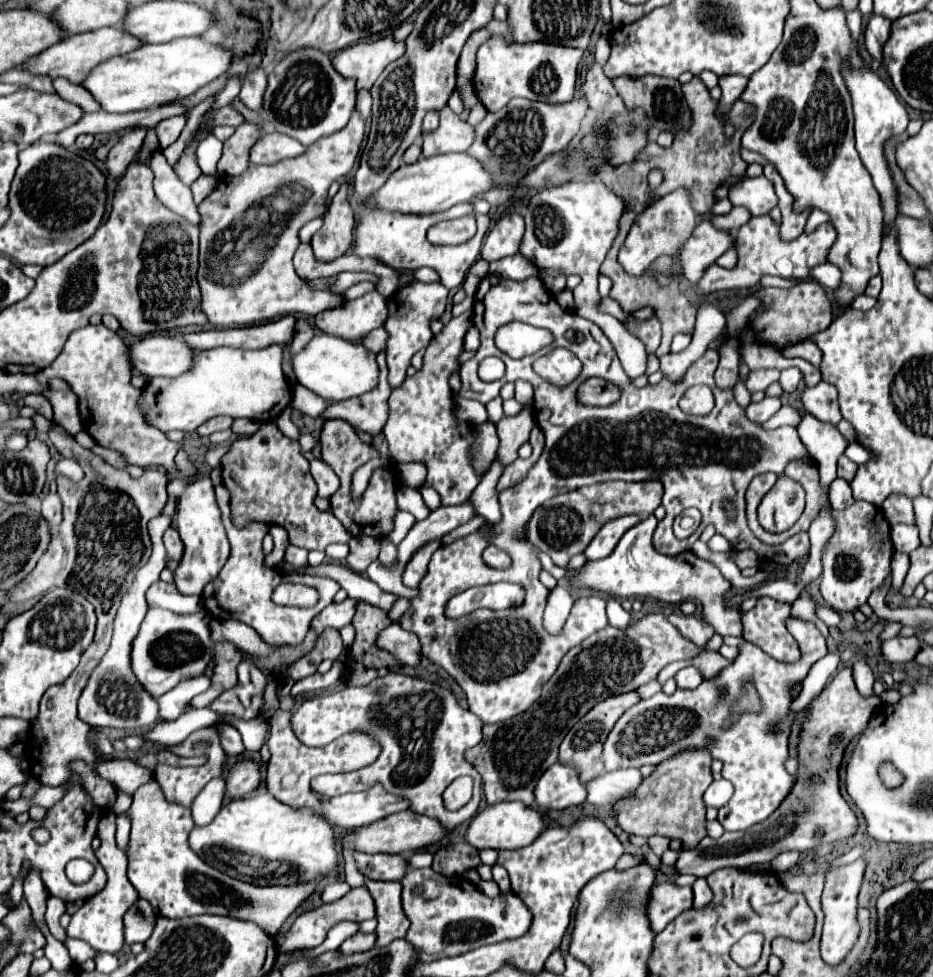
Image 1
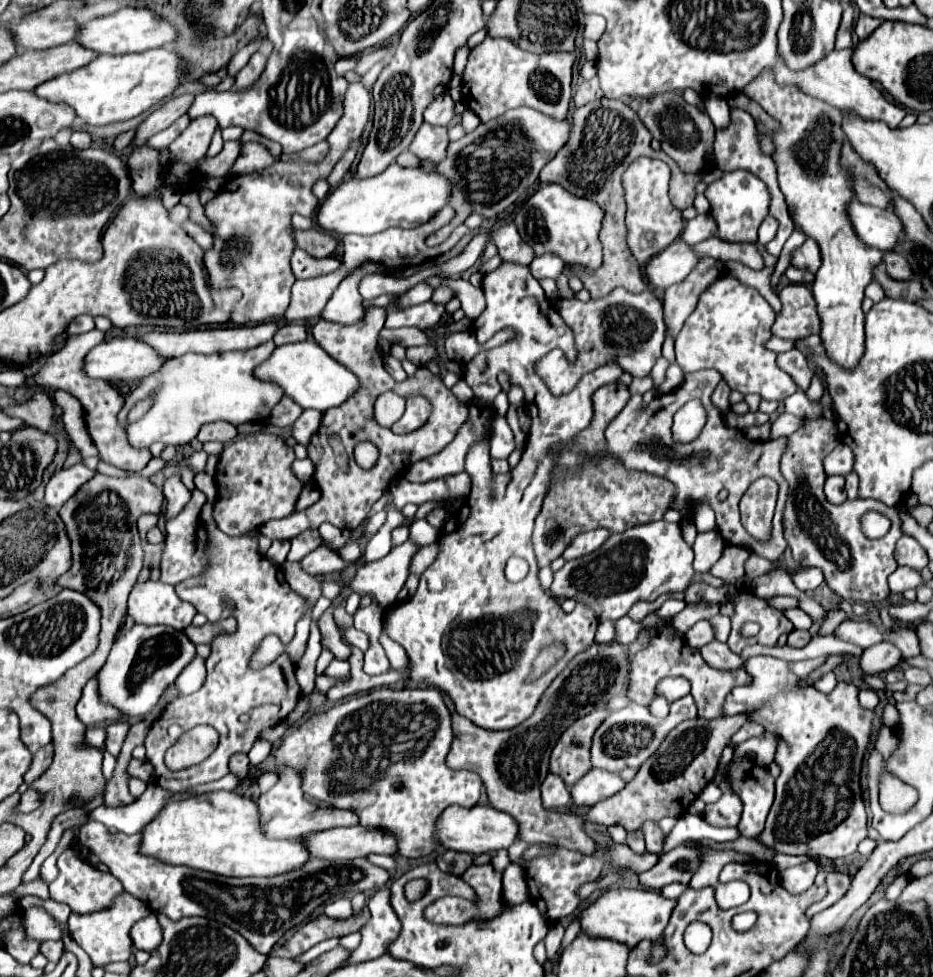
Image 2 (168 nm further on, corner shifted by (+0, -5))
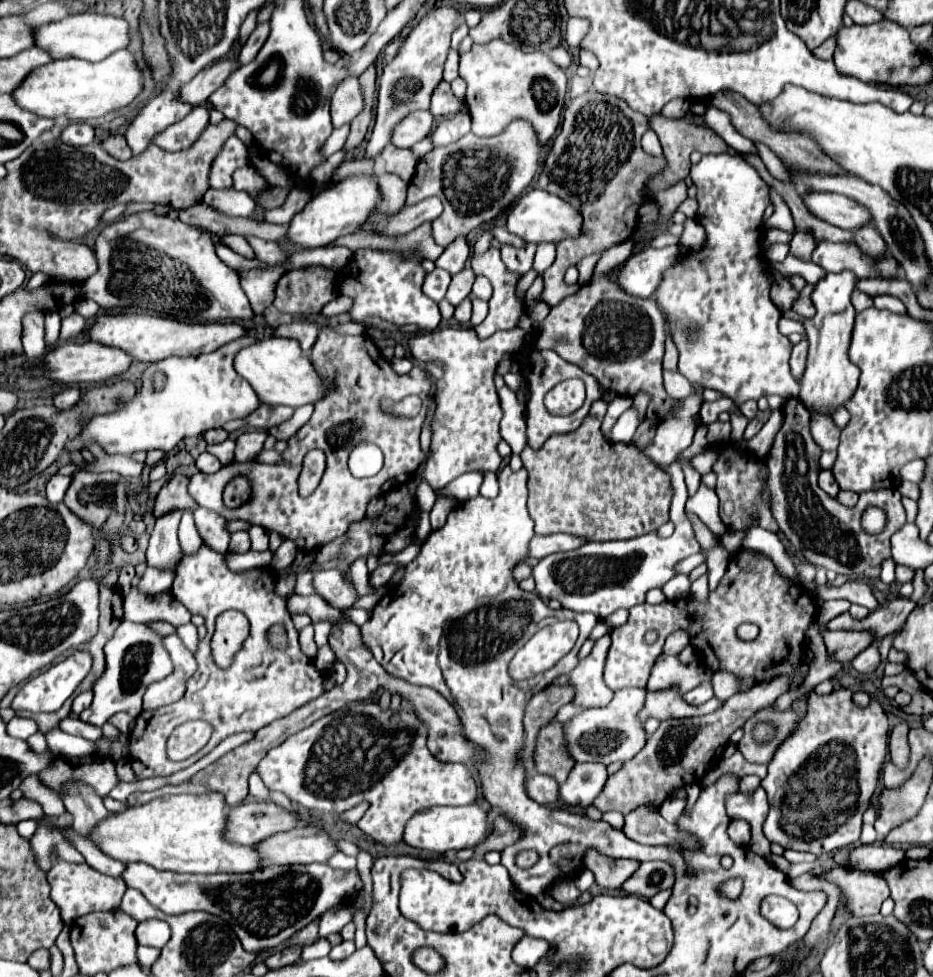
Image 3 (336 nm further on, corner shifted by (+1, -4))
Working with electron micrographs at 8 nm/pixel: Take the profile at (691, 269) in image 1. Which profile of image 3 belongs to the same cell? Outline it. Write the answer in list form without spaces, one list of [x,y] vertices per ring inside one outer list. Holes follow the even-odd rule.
[[[678,246],[642,248],[614,270],[616,284],[630,296],[650,298],[662,280],[662,272],[676,264],[678,254]]]

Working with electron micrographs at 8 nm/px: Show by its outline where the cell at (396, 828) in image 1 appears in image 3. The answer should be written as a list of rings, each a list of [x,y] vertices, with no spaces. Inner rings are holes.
[[[316,826],[292,828],[272,834],[270,838],[262,840],[256,850],[260,856],[260,868],[326,862],[338,852],[334,840]]]

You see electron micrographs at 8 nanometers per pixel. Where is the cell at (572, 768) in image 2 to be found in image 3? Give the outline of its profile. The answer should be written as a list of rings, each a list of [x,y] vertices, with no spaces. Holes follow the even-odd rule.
[[[548,724],[538,732],[538,742],[534,748],[534,766],[536,772],[552,776],[558,784],[562,784],[574,760],[566,754],[562,746],[562,724]]]

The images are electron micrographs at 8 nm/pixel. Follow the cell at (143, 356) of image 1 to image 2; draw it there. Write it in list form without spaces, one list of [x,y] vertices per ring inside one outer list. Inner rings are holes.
[[[115,337],[111,341],[105,341],[89,351],[85,357],[85,371],[87,375],[95,379],[107,379],[107,381],[141,381],[147,375],[153,375],[163,367],[165,359],[147,343],[141,343],[135,337]]]

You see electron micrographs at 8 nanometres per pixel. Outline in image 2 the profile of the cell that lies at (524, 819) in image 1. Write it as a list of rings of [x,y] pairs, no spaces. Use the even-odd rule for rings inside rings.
[[[451,805],[451,807],[447,807],[443,811],[443,815],[441,815],[441,819],[437,823],[439,823],[437,839],[439,839],[439,843],[443,847],[453,849],[453,851],[473,853],[473,855],[507,849],[513,841],[519,839],[519,823],[515,823],[515,819],[511,819],[511,815],[507,815],[503,811],[495,811],[489,805],[487,807],[475,805],[471,809]]]

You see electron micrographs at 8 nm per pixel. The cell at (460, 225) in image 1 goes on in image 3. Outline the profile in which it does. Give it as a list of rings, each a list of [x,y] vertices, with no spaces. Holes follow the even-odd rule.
[[[514,120],[504,132],[490,138],[478,138],[472,132],[458,142],[434,148],[416,164],[414,178],[408,186],[406,204],[416,204],[422,198],[438,196],[444,212],[432,222],[436,244],[448,246],[458,236],[468,236],[474,228],[488,224],[502,208],[510,206],[532,182],[544,148],[536,140],[536,132],[524,120]]]

